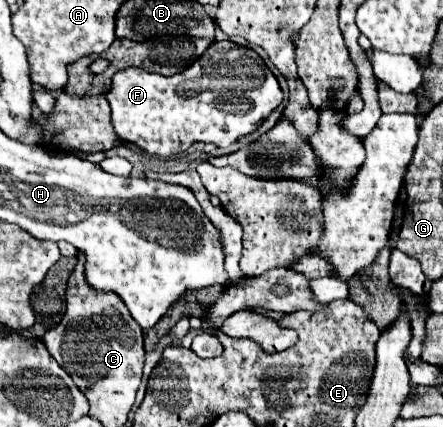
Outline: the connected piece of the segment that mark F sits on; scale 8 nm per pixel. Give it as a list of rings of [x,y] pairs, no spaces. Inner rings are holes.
[[[213,41],[203,53],[203,57],[199,57],[193,65],[189,65],[185,71],[173,77],[147,73],[145,69],[137,69],[137,67],[125,67],[113,75],[111,87],[103,95],[111,105],[111,125],[115,135],[123,143],[135,145],[141,151],[163,159],[171,159],[185,153],[197,141],[215,143],[217,147],[229,147],[239,137],[249,135],[257,127],[261,127],[261,123],[269,117],[269,113],[283,101],[283,91],[279,89],[279,83],[275,75],[269,71],[269,67],[259,61],[259,55],[253,49],[241,47],[233,41]],[[215,71],[225,71],[225,75],[227,71],[265,71],[265,77],[259,79],[265,83],[259,85],[257,89],[229,89],[219,83],[227,79],[221,79],[223,75]]]

